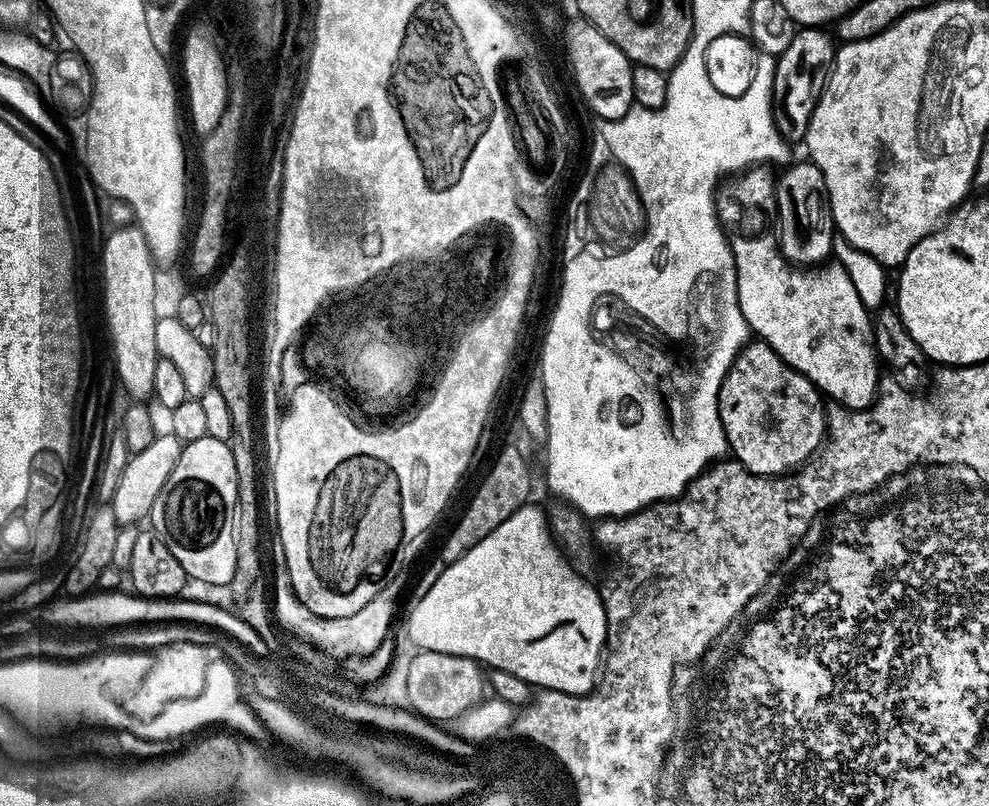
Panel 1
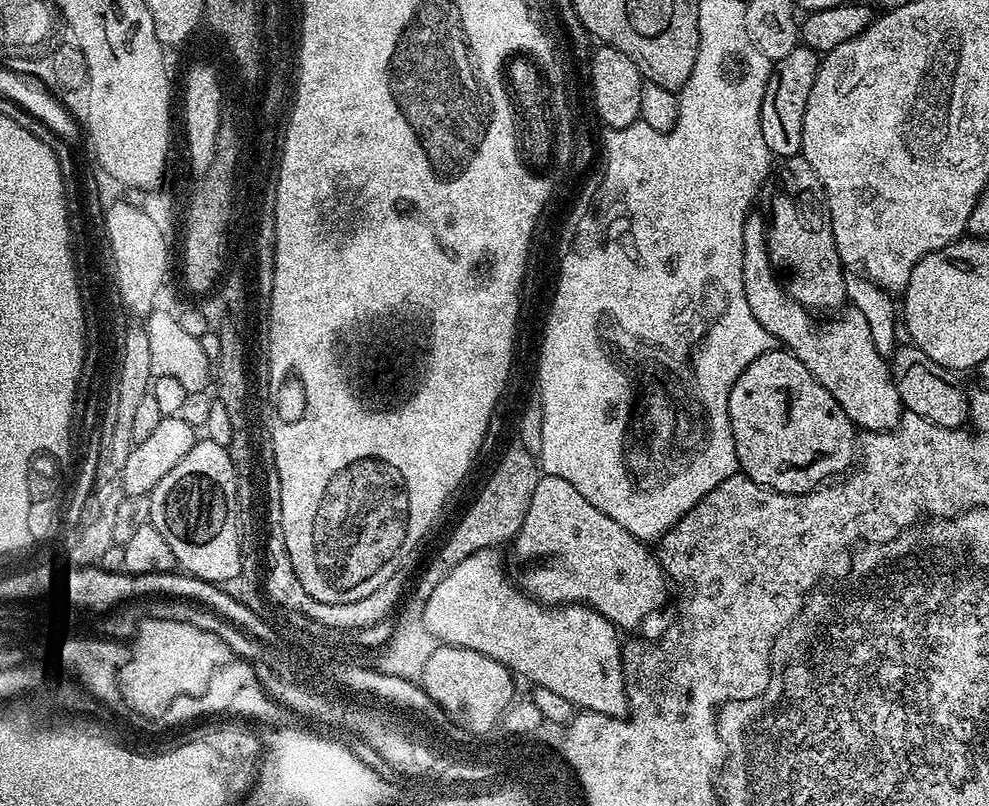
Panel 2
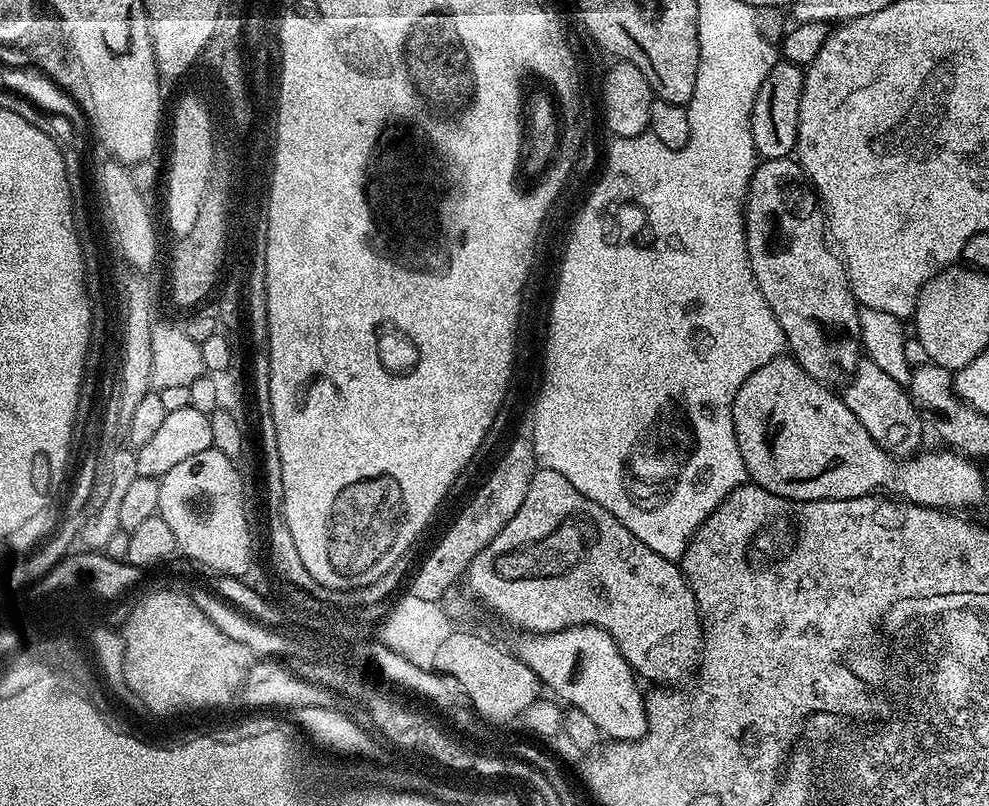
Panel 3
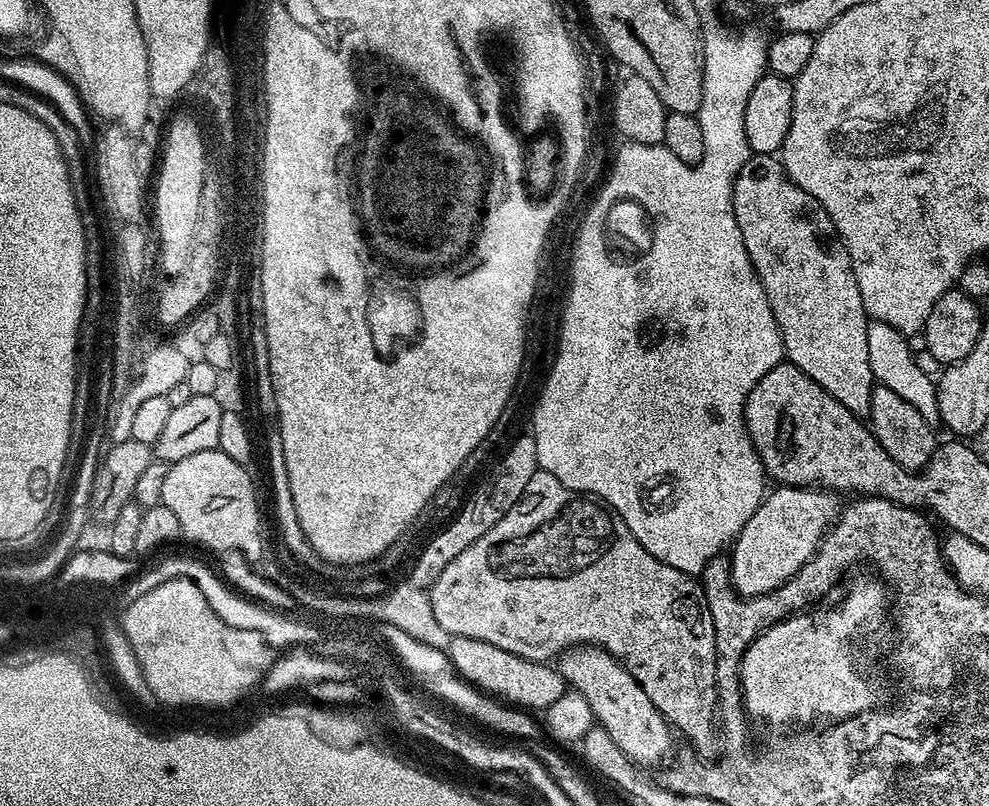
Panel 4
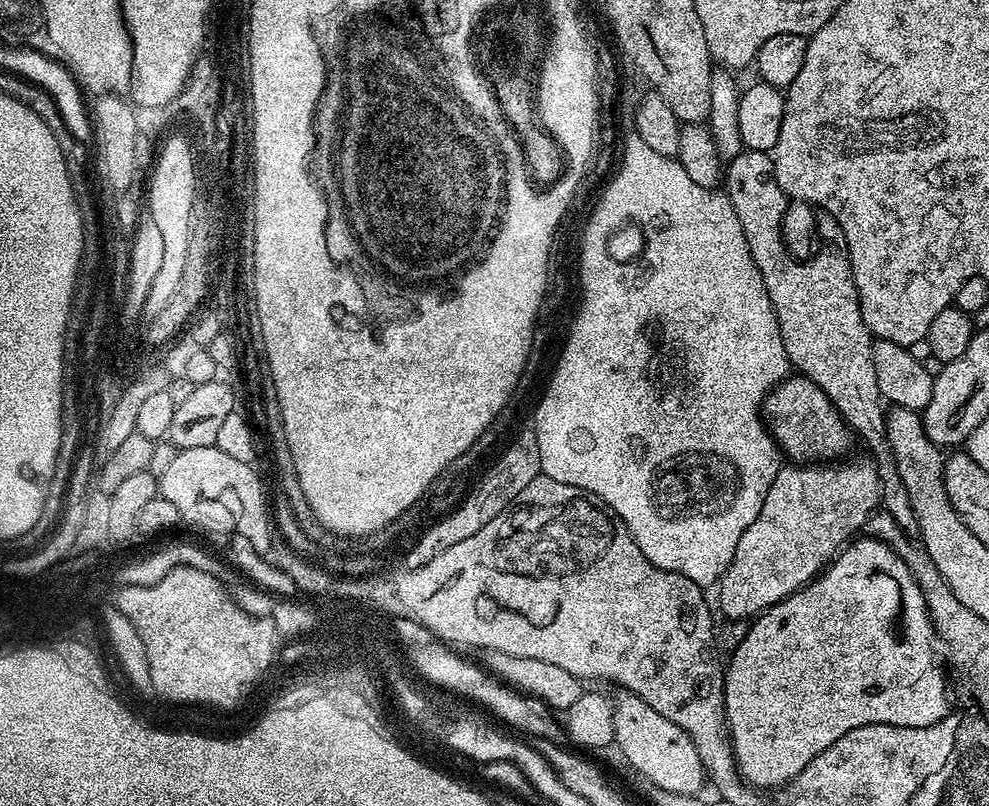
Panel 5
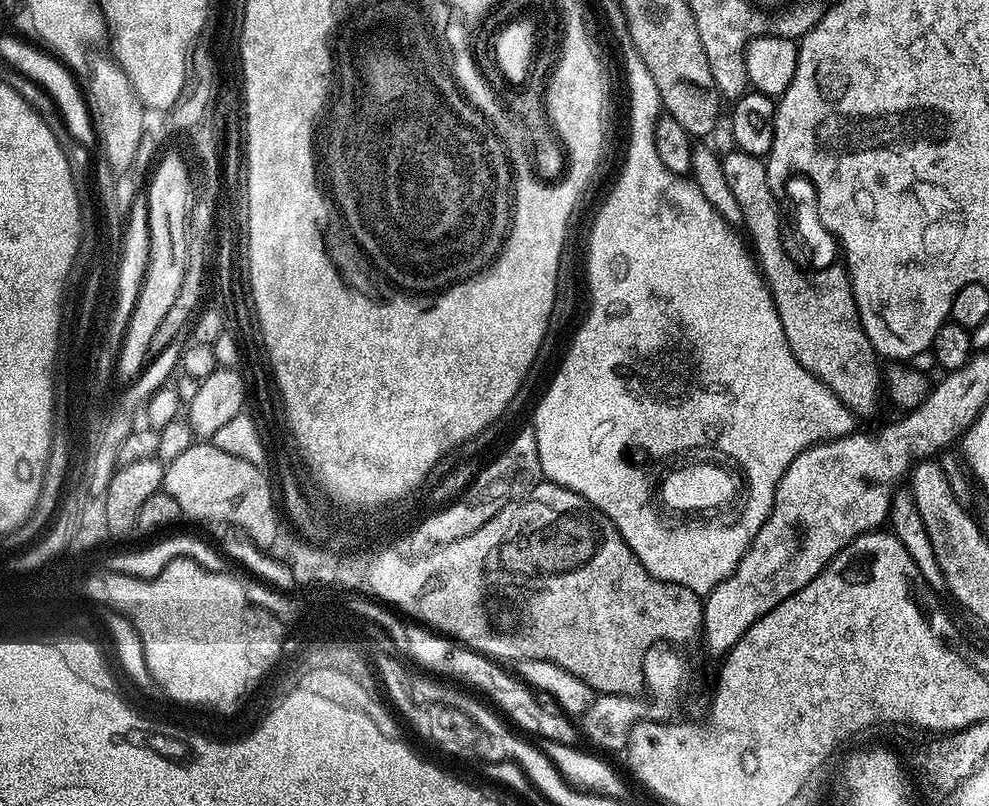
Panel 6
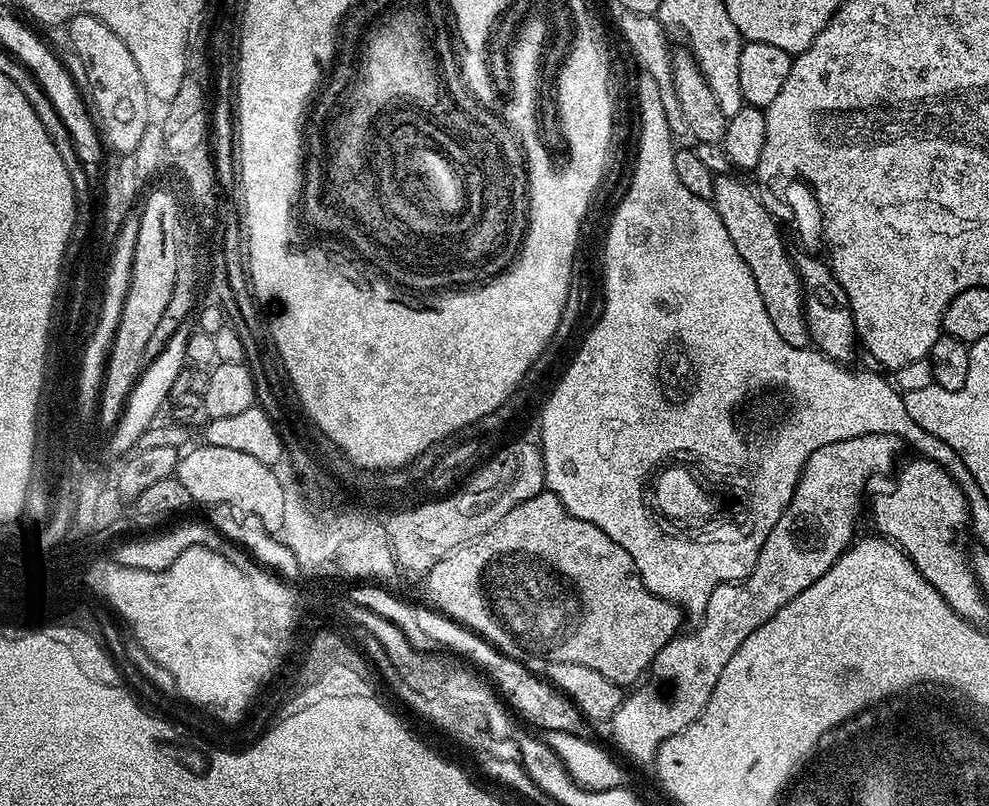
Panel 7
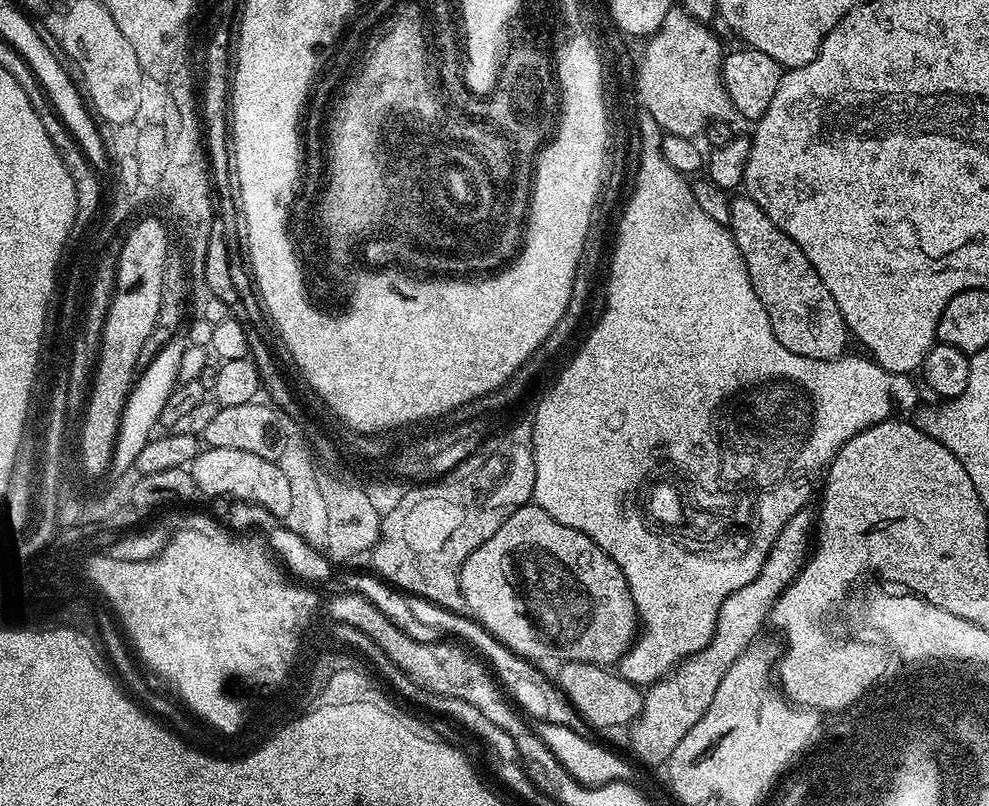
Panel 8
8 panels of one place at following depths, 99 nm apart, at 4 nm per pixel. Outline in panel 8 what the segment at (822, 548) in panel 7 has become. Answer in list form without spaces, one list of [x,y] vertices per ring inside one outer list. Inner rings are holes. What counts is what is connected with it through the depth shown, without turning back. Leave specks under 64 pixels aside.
[[[805,510],[794,514],[790,522],[782,528],[782,534],[770,546],[770,554],[766,562],[762,562],[762,570],[754,582],[746,582],[742,590],[734,590],[726,602],[722,602],[722,610],[718,610],[718,622],[710,642],[698,654],[682,661],[667,676],[663,676],[644,692],[644,705],[637,720],[630,725],[632,732],[632,752],[644,764],[656,768],[667,765],[670,754],[674,754],[674,746],[686,738],[686,730],[706,714],[714,693],[722,678],[738,662],[738,658],[753,644],[756,636],[769,623],[774,602],[794,582],[794,578],[802,570],[808,560],[810,545],[814,540],[814,516]]]

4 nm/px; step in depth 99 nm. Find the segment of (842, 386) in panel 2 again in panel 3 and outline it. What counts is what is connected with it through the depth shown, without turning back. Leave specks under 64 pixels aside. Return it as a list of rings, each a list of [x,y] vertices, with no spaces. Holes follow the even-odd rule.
[[[864,358],[856,365],[856,370],[847,381],[846,387],[848,389],[842,392],[842,398],[850,414],[854,414],[854,418],[858,418],[862,426],[866,426],[866,434],[870,434],[870,438],[874,438],[874,442],[878,442],[882,450],[897,458],[911,458],[917,455],[924,432],[926,436],[926,425],[921,420],[920,411],[905,385],[894,381],[881,367]]]

